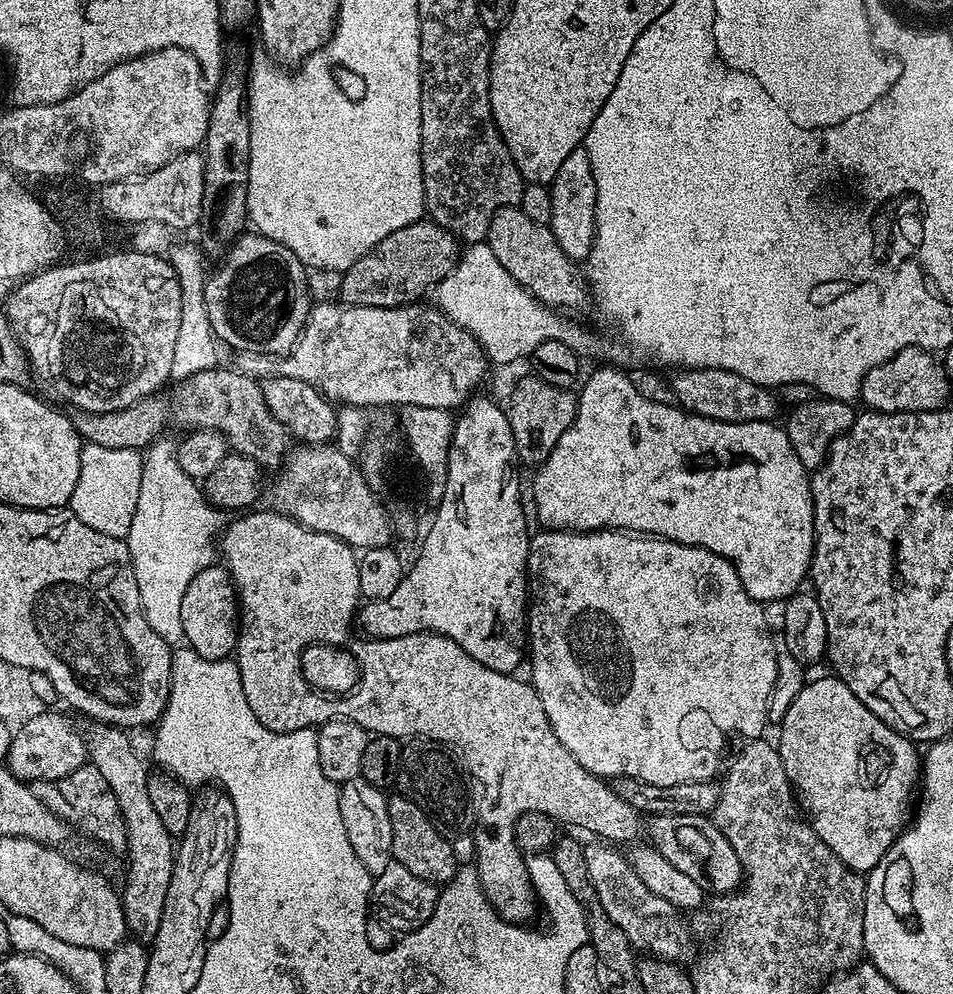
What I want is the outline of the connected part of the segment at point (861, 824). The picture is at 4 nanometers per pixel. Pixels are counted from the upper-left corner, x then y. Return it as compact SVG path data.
M835 674L827 675L820 676L817 680L809 679L805 683L804 689L798 694L798 698L794 698L794 702L790 702L790 710L786 710L784 719L779 721L780 740L778 739L778 747L780 757L782 758L782 766L786 770L786 778L792 783L796 803L801 813L806 817L808 825L814 830L814 834L818 834L818 838L822 842L826 842L826 846L830 846L832 853L851 872L867 874L871 872L874 866L878 866L878 862L884 857L888 847L900 837L900 833L904 831L909 823L908 803L912 800L912 787L915 784L917 787L918 777L922 772L922 756L919 751L916 753L917 745L909 740L904 733L895 732L888 724L883 724L873 712L866 710L866 706L862 706L862 702L858 702L858 698L854 698L850 686L846 686L846 682L842 682L839 676Z

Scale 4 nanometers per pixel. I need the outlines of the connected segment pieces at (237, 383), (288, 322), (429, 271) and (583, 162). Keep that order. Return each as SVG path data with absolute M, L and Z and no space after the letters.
M217 366L179 381L177 388L180 389L176 392L176 420L184 430L210 428L221 432L231 451L250 458L264 470L276 470L285 463L290 452L290 434L270 414L259 383L240 372L227 372L223 366Z
M255 230L241 234L220 262L204 282L206 314L210 314L213 336L221 345L229 344L240 352L271 358L286 356L298 342L314 303L308 293L309 269L286 246Z
M421 218L414 224L407 224L402 230L394 230L378 246L374 246L354 266L347 268L339 277L340 296L339 299L345 304L365 304L375 308L398 308L411 305L423 292L431 293L446 274L452 272L452 267L462 255L461 241L457 240L452 233L447 232L442 226L433 224L431 219Z
M583 146L575 148L566 157L558 174L554 174L550 187L554 198L554 214L550 227L554 238L572 261L587 261L596 237L596 187L590 154Z

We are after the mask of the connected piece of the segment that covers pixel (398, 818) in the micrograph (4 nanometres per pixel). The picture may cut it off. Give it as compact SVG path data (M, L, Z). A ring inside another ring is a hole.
M399 794L389 795L388 809L390 810L393 861L406 866L410 874L418 874L418 878L437 886L444 886L454 879L458 861L456 862L456 852L452 849L453 841L443 832L439 832L432 825L431 818L414 802L410 802L410 798Z

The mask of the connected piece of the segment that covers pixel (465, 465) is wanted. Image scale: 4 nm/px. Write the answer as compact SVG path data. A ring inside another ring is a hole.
M469 399L463 405L462 411L455 417L455 428L453 430L452 441L449 446L449 470L446 474L445 492L439 503L435 505L436 517L432 520L432 525L428 528L428 533L424 536L424 545L420 548L420 553L416 556L416 565L409 567L404 576L398 582L394 594L390 594L381 600L367 601L359 609L358 624L364 627L364 636L373 640L389 640L399 636L412 636L415 632L437 632L439 636L450 638L470 654L482 666L490 666L490 670L507 672L509 674L517 671L516 667L526 660L526 609L530 603L528 595L528 542L530 531L528 532L528 520L524 517L524 504L520 501L520 471L521 465L516 459L516 447L514 446L514 434L510 430L507 411L500 408L492 400Z

